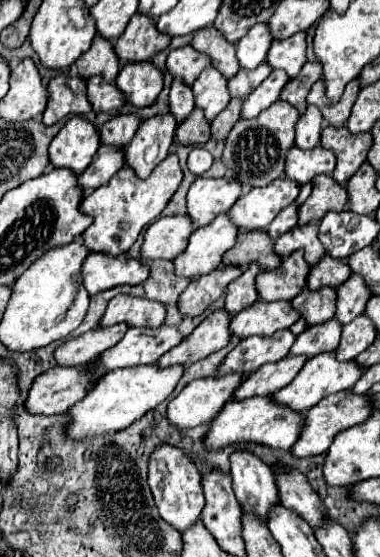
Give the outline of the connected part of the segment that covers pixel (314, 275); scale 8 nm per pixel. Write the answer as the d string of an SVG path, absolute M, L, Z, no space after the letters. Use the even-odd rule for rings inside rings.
M324 255L310 271L308 275L308 289L316 291L324 285L330 285L330 287L338 287L342 285L348 275L352 275L348 263L344 263L342 259L330 259L330 255Z

